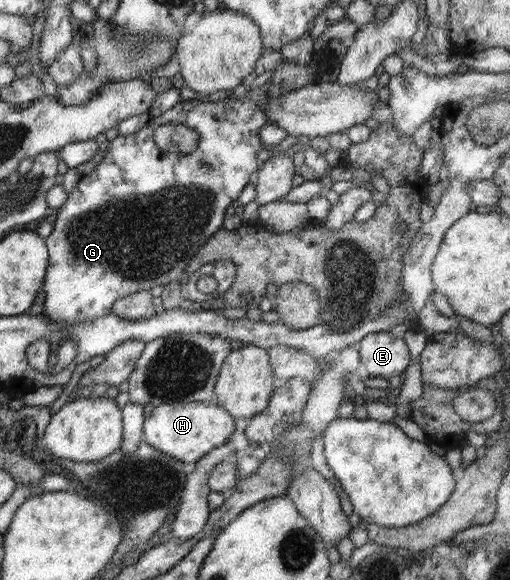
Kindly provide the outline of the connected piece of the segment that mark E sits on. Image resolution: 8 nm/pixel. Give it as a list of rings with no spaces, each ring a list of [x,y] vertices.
[[[390,332],[365,335],[357,347],[365,376],[385,379],[396,375],[404,376],[406,368],[412,362],[405,341]]]

